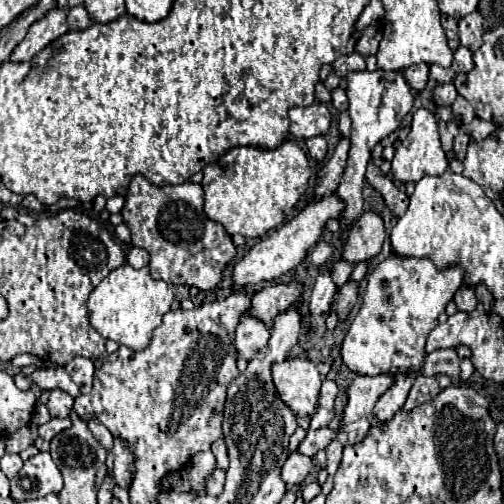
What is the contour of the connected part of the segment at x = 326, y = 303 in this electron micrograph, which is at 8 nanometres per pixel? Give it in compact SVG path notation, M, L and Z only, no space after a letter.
M323 272L319 274L315 286L313 286L313 292L311 292L311 304L309 304L309 312L313 314L323 314L331 308L331 302L333 302L333 296L337 292L337 286L333 284L329 272Z

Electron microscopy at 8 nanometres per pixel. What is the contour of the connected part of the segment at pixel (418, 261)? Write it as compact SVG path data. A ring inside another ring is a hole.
M391 254L369 274L361 310L343 340L341 356L345 366L355 374L393 376L391 388L385 390L375 404L375 416L379 420L391 420L393 414L403 408L425 362L427 334L431 334L431 330L439 324L439 316L461 286L461 266L447 266L439 270L431 258L403 258Z

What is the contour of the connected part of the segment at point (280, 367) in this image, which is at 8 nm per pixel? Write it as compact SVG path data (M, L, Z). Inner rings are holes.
M287 358L283 362L275 362L271 372L281 400L293 410L293 414L313 414L321 388L321 376L315 364L307 358Z

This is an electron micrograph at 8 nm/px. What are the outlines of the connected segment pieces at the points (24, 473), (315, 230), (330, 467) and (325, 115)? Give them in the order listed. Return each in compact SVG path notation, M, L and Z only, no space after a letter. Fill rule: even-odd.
M39 452L37 456L29 458L21 472L11 480L11 498L13 500L27 500L27 498L41 498L47 494L59 494L63 488L63 476L55 466L49 452ZM21 478L31 480L31 490L21 486Z
M331 194L317 204L309 204L291 222L279 226L277 230L273 230L265 238L261 238L261 242L257 242L237 264L233 264L231 282L235 286L257 286L261 282L269 282L269 280L275 280L275 278L287 274L307 256L307 250L313 244L317 244L317 240L323 234L325 222L329 218L339 218L341 210L343 210L343 202L337 198L337 194Z
M333 440L333 442L325 448L325 452L327 452L327 472L329 472L331 476L335 476L339 464L341 464L341 458L343 458L343 444L341 444L339 440Z
M315 102L305 108L291 108L289 120L291 120L289 132L297 140L301 140L301 138L313 138L325 134L331 124L331 114L325 104Z

